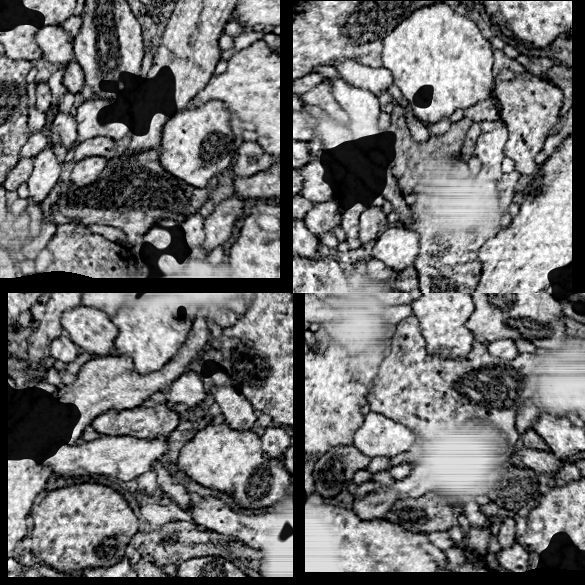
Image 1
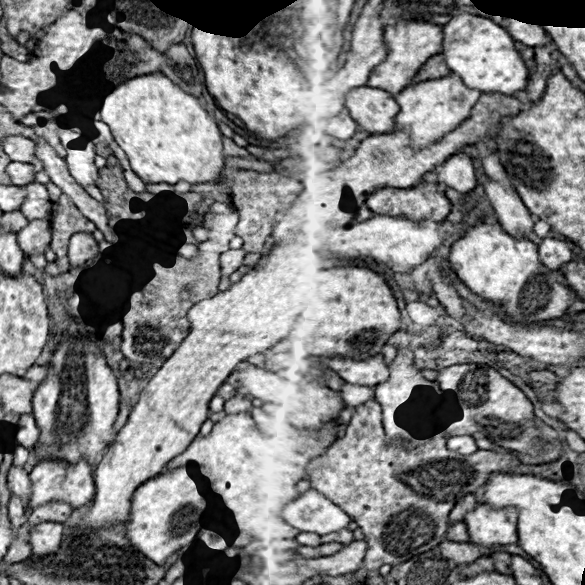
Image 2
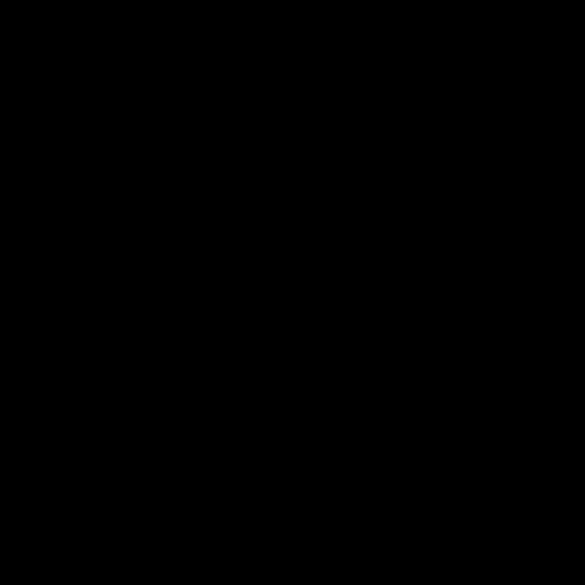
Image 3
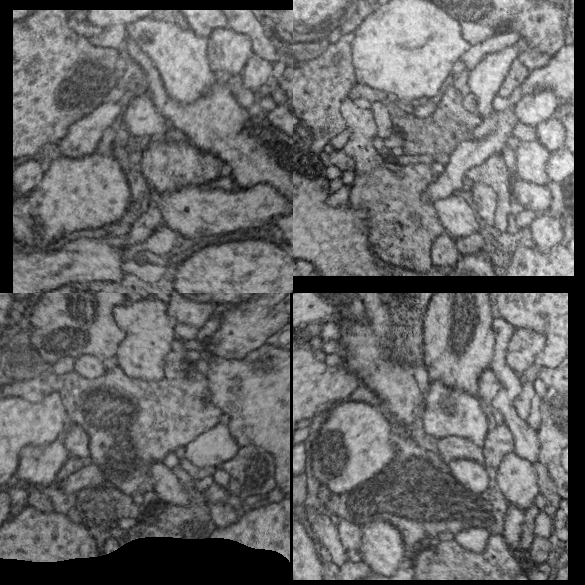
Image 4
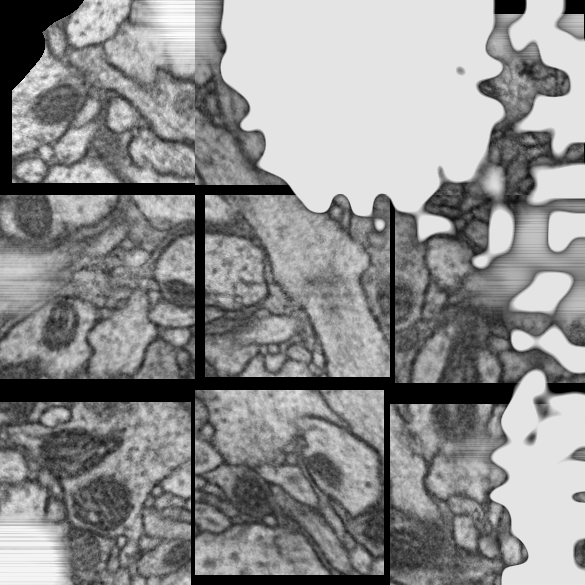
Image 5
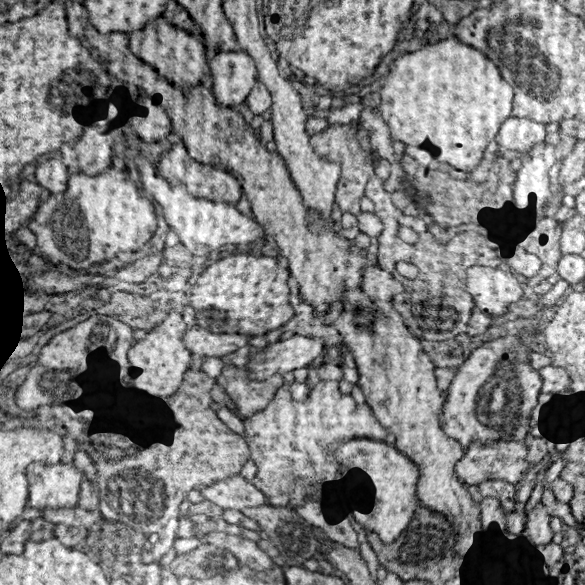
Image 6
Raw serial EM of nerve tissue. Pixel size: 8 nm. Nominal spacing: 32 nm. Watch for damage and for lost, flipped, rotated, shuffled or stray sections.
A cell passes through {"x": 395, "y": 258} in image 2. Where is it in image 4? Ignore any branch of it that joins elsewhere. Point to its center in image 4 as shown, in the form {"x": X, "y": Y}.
{"x": 192, "y": 213}

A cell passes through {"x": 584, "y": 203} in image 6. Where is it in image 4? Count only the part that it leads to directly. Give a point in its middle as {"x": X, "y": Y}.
{"x": 551, "y": 136}

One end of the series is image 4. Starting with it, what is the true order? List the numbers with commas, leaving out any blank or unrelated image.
4, 1, 2, 5, 6

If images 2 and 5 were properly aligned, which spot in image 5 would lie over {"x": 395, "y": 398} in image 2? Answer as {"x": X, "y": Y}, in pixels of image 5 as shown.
{"x": 135, "y": 338}

